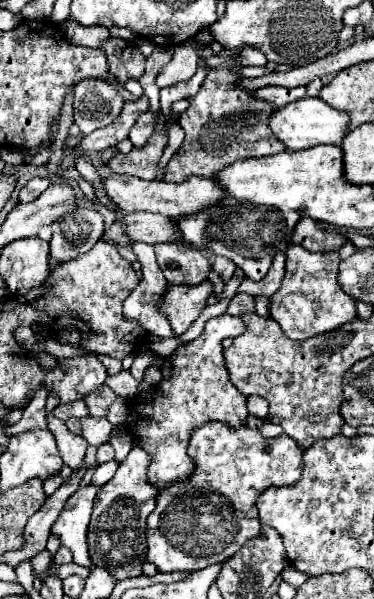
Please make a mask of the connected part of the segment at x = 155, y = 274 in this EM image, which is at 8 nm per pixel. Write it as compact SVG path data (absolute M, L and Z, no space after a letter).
M134 244L134 252L142 264L142 280L134 288L134 292L124 302L124 312L128 318L140 320L140 324L152 334L162 338L172 338L174 332L170 328L168 318L160 312L162 296L166 292L166 278L156 262L154 246Z

